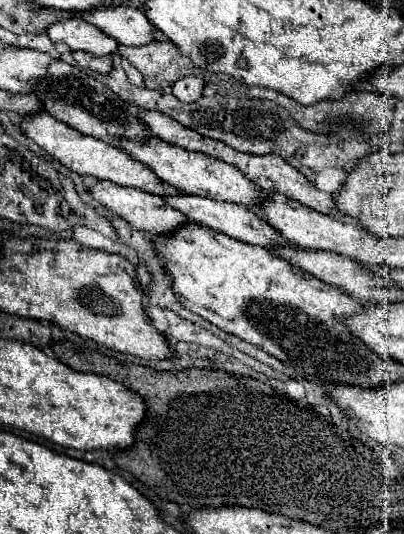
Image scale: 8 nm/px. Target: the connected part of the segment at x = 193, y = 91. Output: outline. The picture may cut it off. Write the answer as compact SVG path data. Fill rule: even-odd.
M184 76L172 84L172 94L182 102L196 102L202 96L204 80L196 76Z

